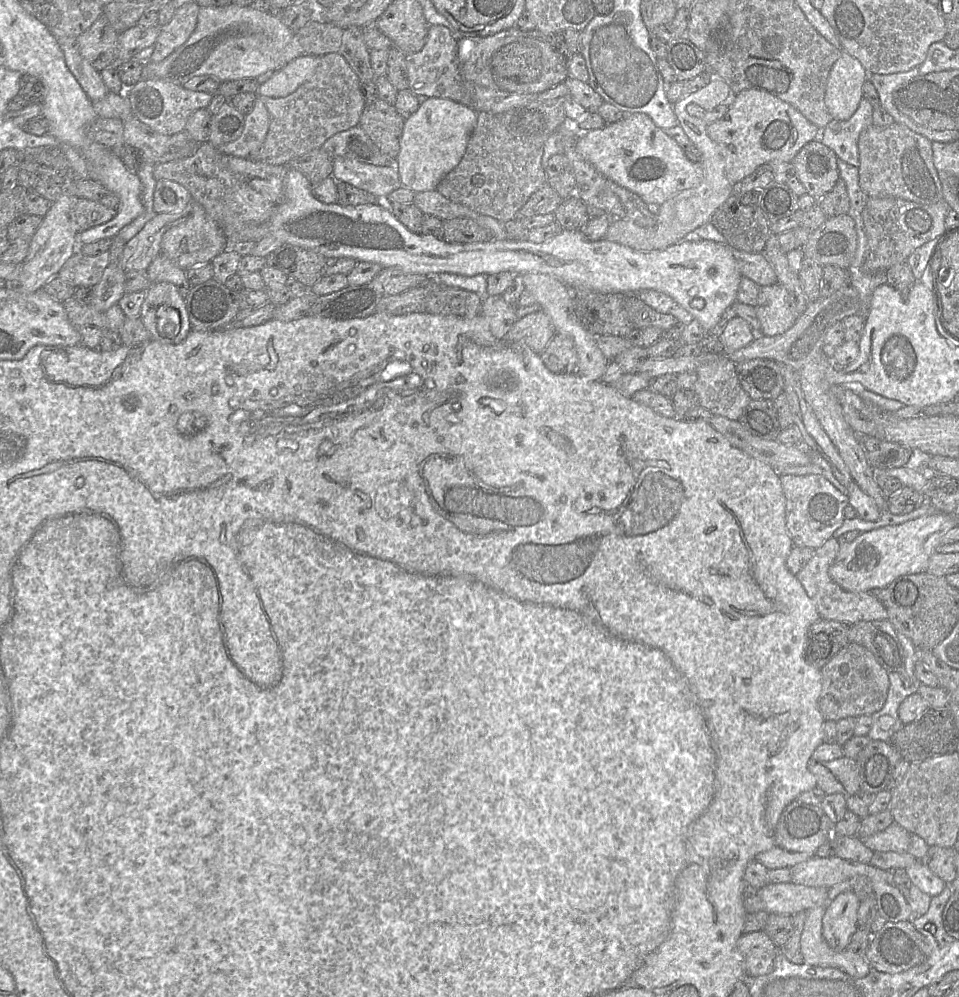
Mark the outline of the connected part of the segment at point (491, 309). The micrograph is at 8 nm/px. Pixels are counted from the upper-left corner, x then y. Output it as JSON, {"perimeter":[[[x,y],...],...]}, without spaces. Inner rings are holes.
{"perimeter":[[[501,295],[483,297],[480,314],[487,320],[497,339],[505,338],[517,319],[517,306],[507,303]]]}

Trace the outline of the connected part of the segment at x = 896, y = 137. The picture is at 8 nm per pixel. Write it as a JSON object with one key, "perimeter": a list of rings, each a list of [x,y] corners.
{"perimeter":[[[902,124],[887,127],[870,125],[858,139],[859,185],[869,198],[894,197],[920,204],[934,204],[943,199],[942,186],[933,163],[932,142]]]}

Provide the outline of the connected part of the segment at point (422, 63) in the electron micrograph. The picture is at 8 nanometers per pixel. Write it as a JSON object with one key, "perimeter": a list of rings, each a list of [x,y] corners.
{"perimeter":[[[429,25],[426,42],[416,53],[405,56],[409,89],[419,98],[450,99],[467,107],[471,107],[471,99],[466,89],[466,82],[459,71],[457,40],[450,31],[441,25]]]}

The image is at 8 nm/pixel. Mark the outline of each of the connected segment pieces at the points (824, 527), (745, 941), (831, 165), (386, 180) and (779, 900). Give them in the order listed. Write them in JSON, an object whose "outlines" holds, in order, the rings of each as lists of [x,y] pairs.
{"outlines":[[[[783,474],[780,475],[780,481],[786,498],[786,528],[793,544],[815,550],[833,538],[833,533],[841,527],[845,519],[844,509],[849,505],[848,496],[822,475]]],[[[763,931],[742,934],[737,942],[744,961],[744,978],[750,980],[770,973],[779,948]]],[[[818,138],[806,143],[791,161],[806,193],[819,201],[839,180],[837,156]]],[[[335,157],[332,176],[337,182],[345,182],[384,200],[391,192],[402,187],[395,163],[376,166],[345,157]]],[[[793,882],[770,883],[758,889],[764,903],[763,911],[770,914],[794,915],[813,907],[826,905],[828,889]]]]}

